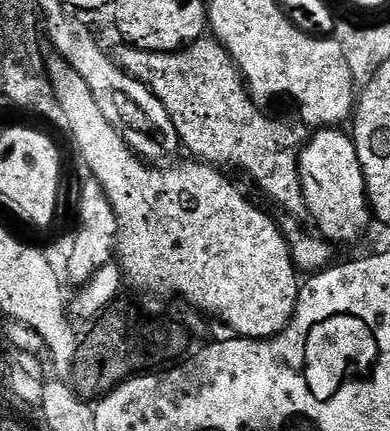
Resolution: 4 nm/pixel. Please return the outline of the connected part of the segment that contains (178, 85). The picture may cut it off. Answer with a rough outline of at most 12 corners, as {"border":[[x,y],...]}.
{"border":[[214,37],[130,45],[117,62],[160,99],[196,160],[244,171],[304,210],[306,123],[259,111]]}

